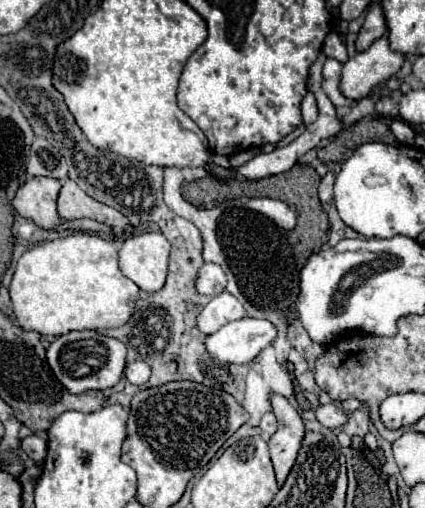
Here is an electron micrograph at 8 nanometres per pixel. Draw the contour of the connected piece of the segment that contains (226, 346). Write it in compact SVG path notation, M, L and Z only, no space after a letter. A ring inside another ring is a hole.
M244 316L206 338L206 350L220 362L250 364L276 338L276 326L266 318Z

